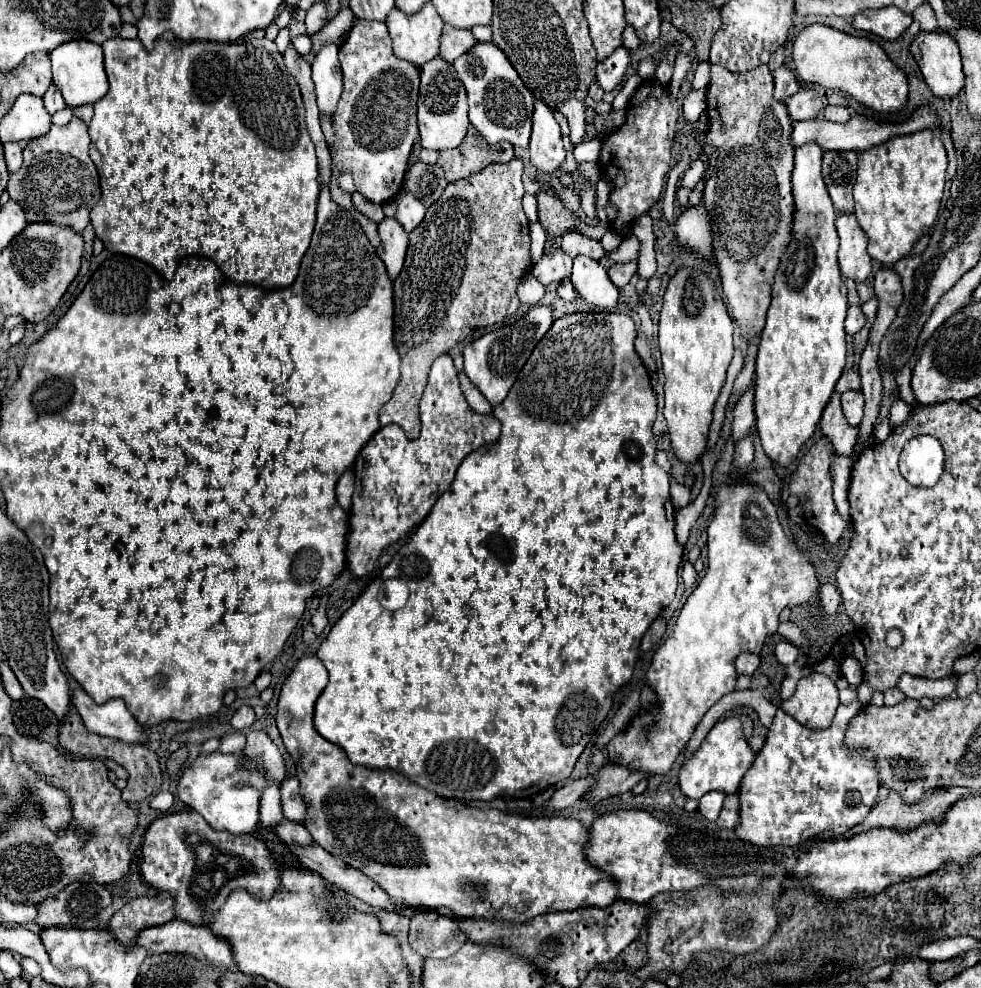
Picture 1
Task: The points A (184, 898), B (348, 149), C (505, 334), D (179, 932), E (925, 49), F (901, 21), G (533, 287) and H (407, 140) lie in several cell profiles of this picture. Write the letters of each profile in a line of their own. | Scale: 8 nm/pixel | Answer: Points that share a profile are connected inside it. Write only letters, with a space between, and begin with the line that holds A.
A
B H
C
D
E
F
G

